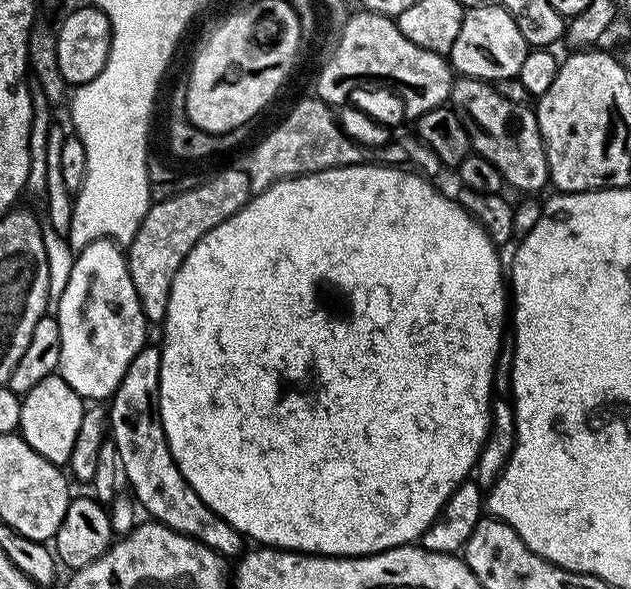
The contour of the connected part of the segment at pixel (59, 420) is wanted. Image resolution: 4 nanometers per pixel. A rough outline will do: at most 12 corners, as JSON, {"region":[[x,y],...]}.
{"region":[[57,373],[21,395],[18,430],[65,467],[84,399]]}

